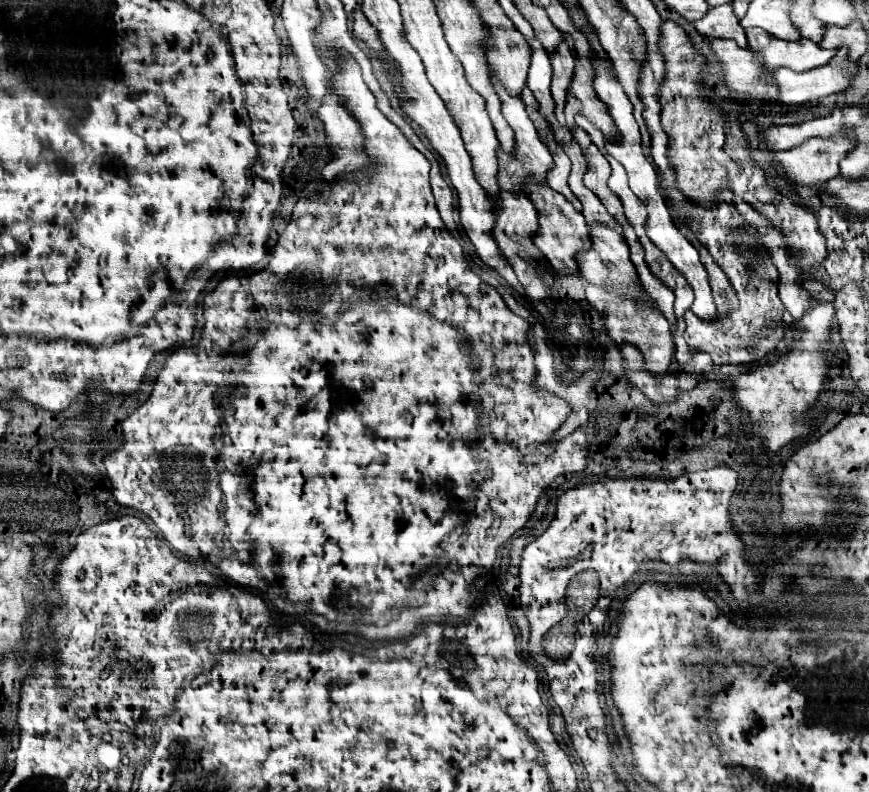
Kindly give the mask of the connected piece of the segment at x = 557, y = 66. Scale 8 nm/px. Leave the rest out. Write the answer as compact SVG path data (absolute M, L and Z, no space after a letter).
M562 40L554 52L550 52L550 64L552 64L552 98L556 102L556 118L560 124L564 124L564 96L574 72L574 56L568 48L566 40Z

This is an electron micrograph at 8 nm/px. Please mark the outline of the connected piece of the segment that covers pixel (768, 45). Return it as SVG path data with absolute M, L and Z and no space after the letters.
M748 28L746 38L748 48L762 58L762 66L766 70L788 66L796 72L804 72L826 64L836 54L836 50L818 48L818 44L806 38L800 38L796 42L778 40L762 28Z

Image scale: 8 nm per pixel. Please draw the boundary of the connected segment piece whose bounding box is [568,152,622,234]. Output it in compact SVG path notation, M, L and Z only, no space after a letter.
M574 152L572 154L572 172L570 172L568 184L570 184L570 190L576 194L576 198L582 202L582 214L584 214L586 222L588 224L590 222L602 222L602 224L608 224L610 228L616 228L622 234L618 222L610 216L610 212L606 212L606 208L598 200L598 196L594 196L594 192L590 192L582 184L584 172L586 172L586 160L584 160L584 156L580 152Z

